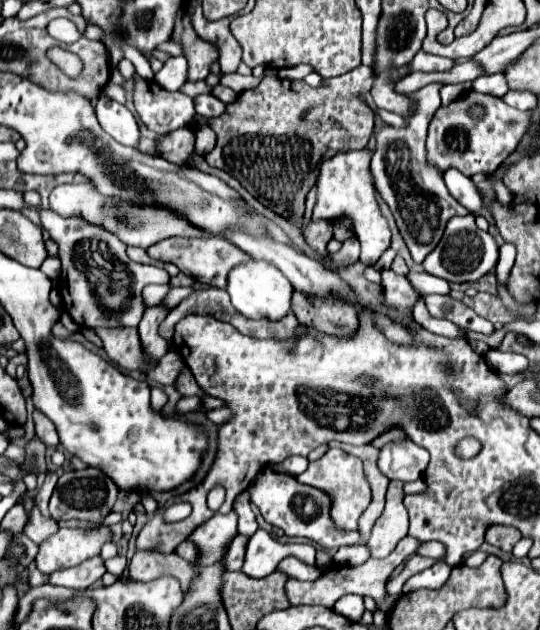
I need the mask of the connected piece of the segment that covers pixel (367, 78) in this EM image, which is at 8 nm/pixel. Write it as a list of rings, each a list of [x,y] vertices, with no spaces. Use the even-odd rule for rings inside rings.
[[[358,66],[336,78],[324,78],[322,86],[312,88],[304,80],[282,80],[266,76],[256,88],[242,92],[236,102],[226,106],[226,112],[216,118],[208,118],[208,126],[216,132],[216,148],[206,156],[206,162],[214,168],[230,172],[250,194],[254,194],[264,206],[298,222],[304,214],[304,202],[308,190],[316,182],[320,160],[332,158],[338,150],[366,148],[374,130],[374,110],[366,104],[366,94],[374,82],[372,68]]]

